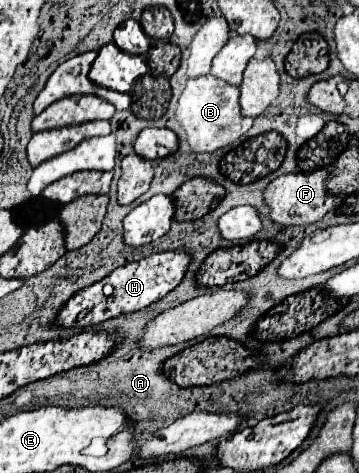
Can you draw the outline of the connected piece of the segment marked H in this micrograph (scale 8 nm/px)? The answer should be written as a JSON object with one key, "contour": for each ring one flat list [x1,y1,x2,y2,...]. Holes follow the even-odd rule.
{"contour":[[170,250,170,252,158,252,158,254,150,254,148,258,142,258,138,262,130,262,126,266,120,266,116,268,110,276,106,276,104,280,84,288,80,294,72,296,68,300,68,304,60,310,58,314,58,324,62,326,76,326,80,322,80,326,94,326,94,324,100,324,108,318,114,318,118,314,124,314,124,312,136,312,136,310,142,310,154,302,158,302,160,298,164,298,168,292,172,292,184,278,188,266,192,262,192,256,184,250],[104,284,112,284,114,286,114,296,112,298,106,298,102,294,102,288],[88,308,88,314,84,318,80,318,78,314,82,310]]}

